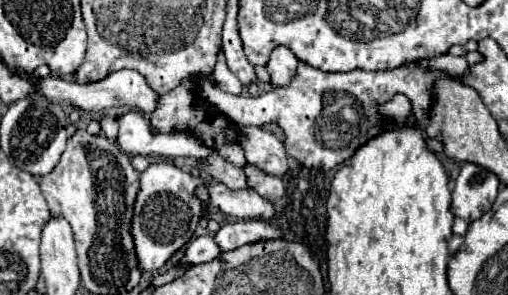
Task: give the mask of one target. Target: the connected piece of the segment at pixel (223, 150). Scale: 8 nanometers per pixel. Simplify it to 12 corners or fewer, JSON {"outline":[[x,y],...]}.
{"outline":[[233,141],[221,145],[217,153],[239,167],[245,167],[243,151]]}

